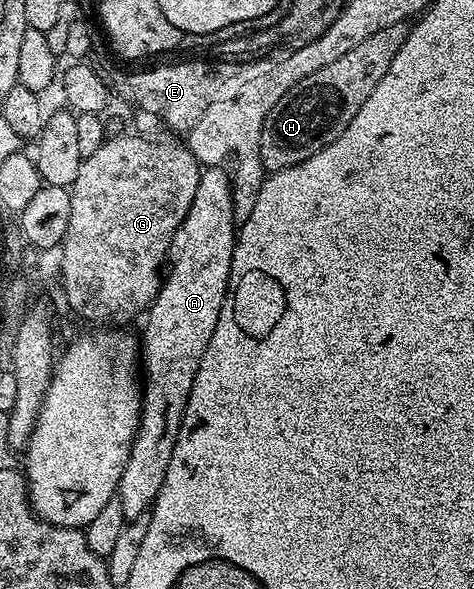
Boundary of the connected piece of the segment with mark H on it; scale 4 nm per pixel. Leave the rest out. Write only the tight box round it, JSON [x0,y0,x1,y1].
[259,22,409,174]

